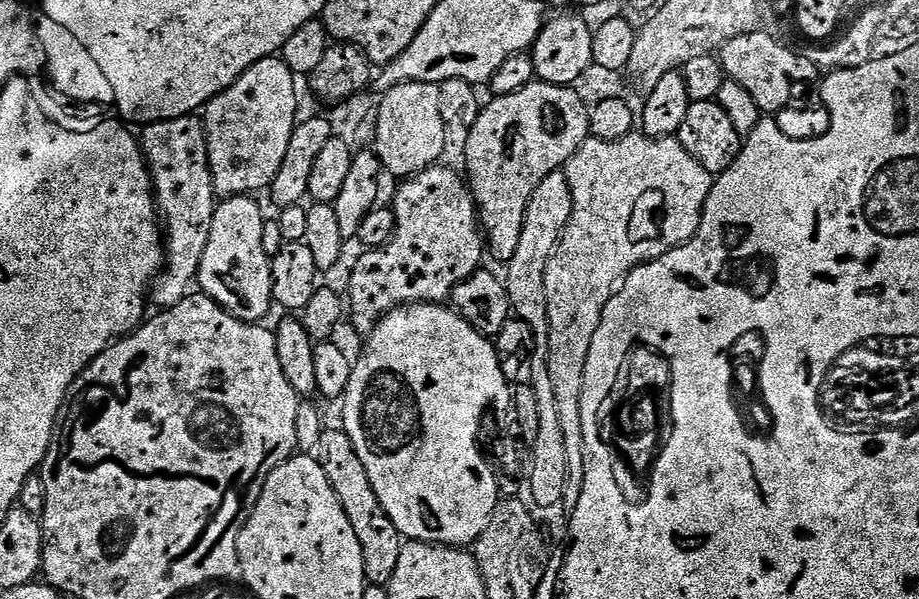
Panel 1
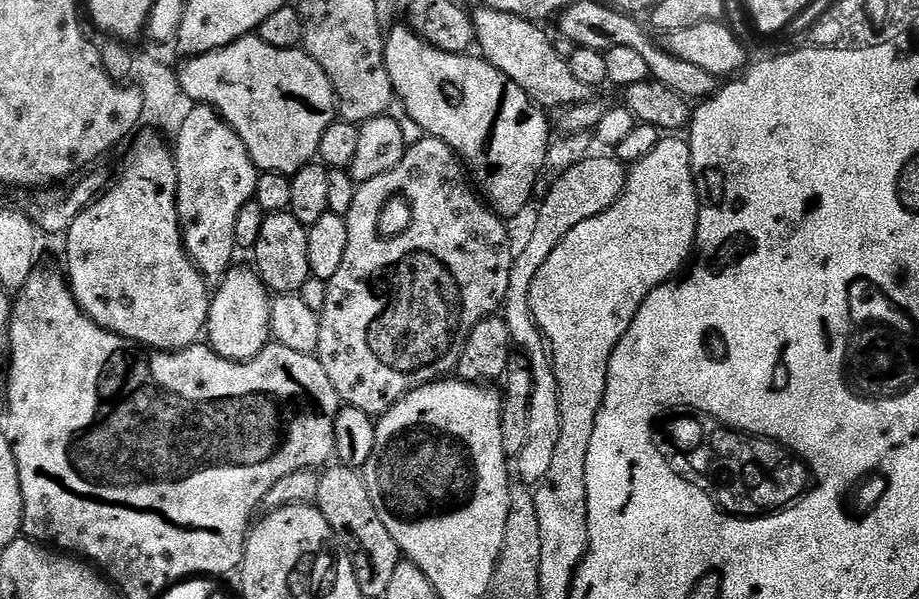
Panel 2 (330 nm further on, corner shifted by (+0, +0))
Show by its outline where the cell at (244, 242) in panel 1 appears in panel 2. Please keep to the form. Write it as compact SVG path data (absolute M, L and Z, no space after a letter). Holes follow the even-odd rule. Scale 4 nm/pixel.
M232 267L224 275L224 281L215 285L212 292L212 305L208 315L208 327L206 329L207 343L217 354L227 360L252 360L273 339L272 334L272 302L267 286L262 278L251 267Z

